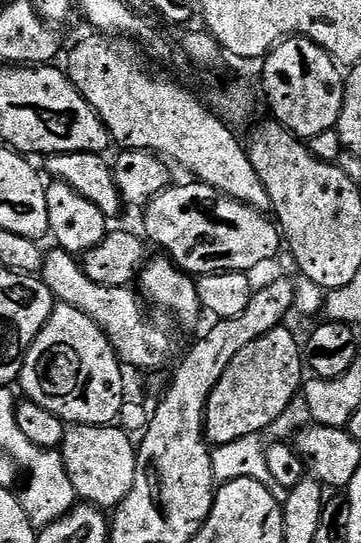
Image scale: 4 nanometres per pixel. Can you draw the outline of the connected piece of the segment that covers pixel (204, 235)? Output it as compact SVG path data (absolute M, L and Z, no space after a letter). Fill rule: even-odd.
M190 182L183 184L180 188L168 186L159 195L151 199L146 205L143 216L143 228L147 231L146 239L164 248L166 255L182 271L192 277L208 276L214 272L246 272L250 273L251 268L271 260L281 248L281 232L276 221L265 215L262 211L248 207L236 200L230 200L227 196L220 196L218 190L210 188L208 184Z

